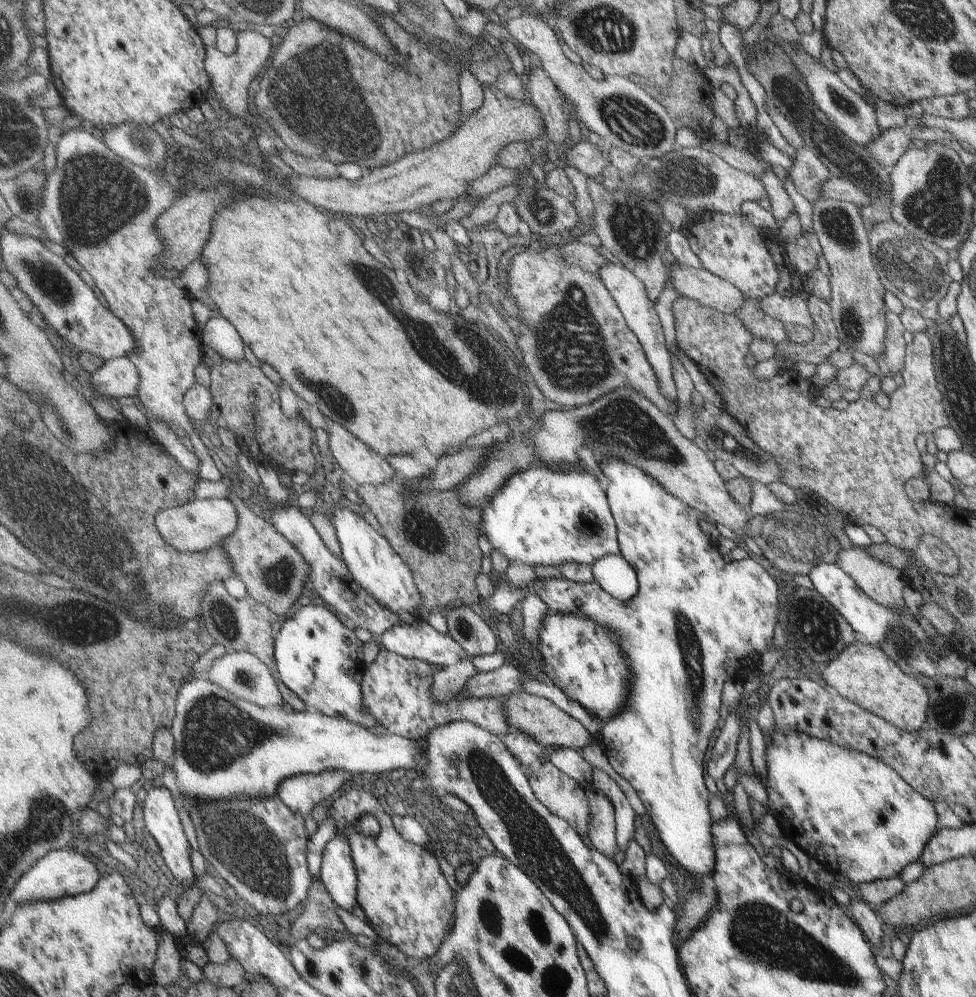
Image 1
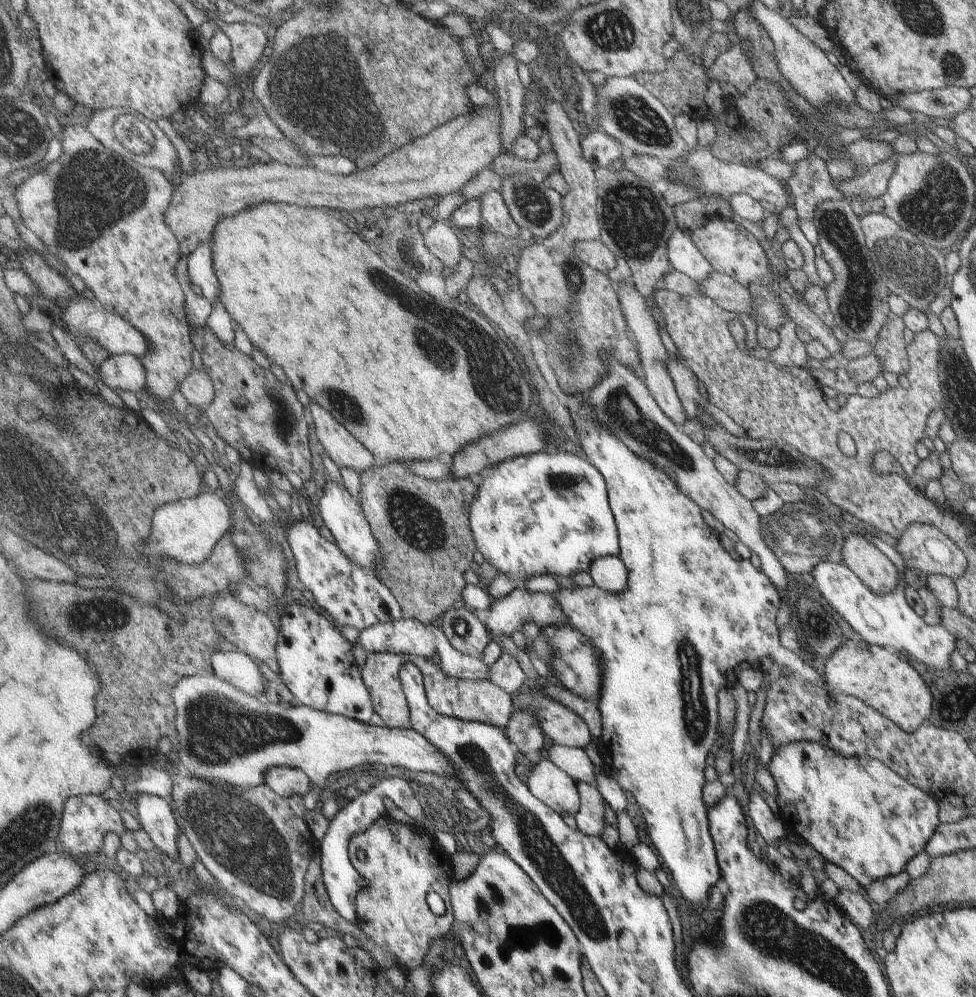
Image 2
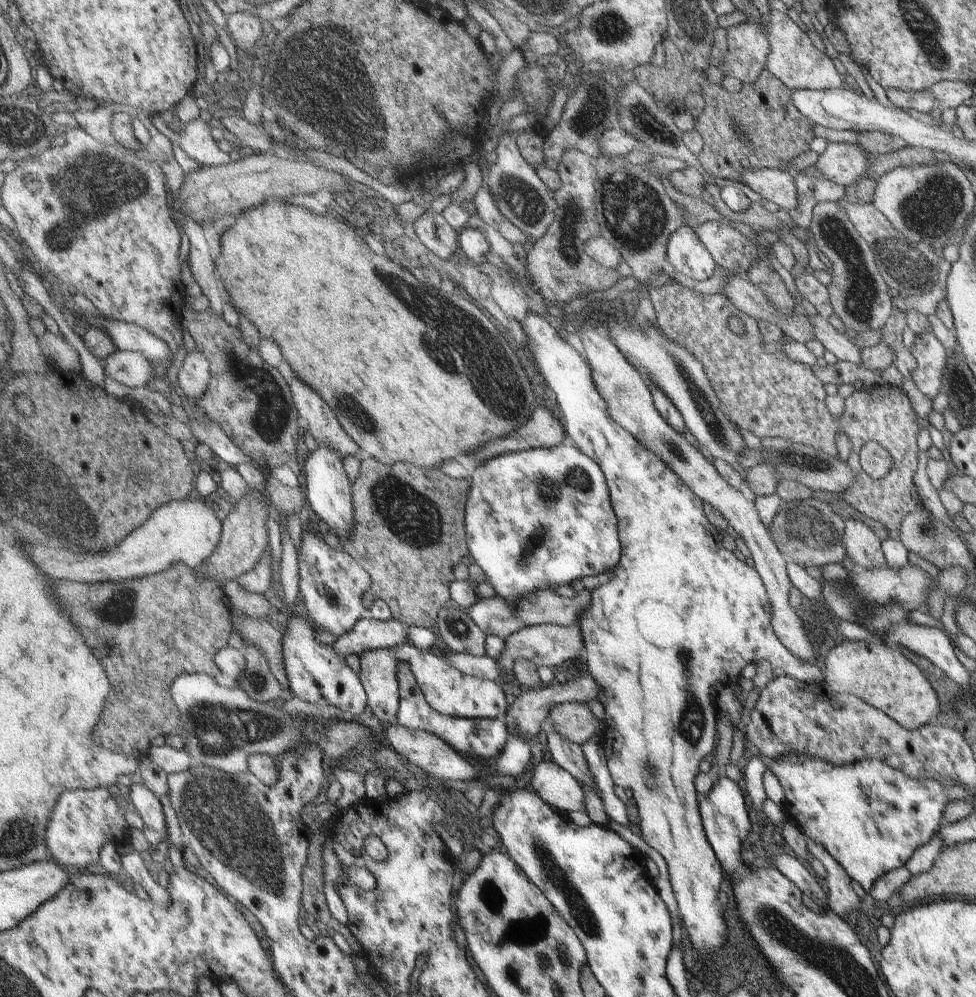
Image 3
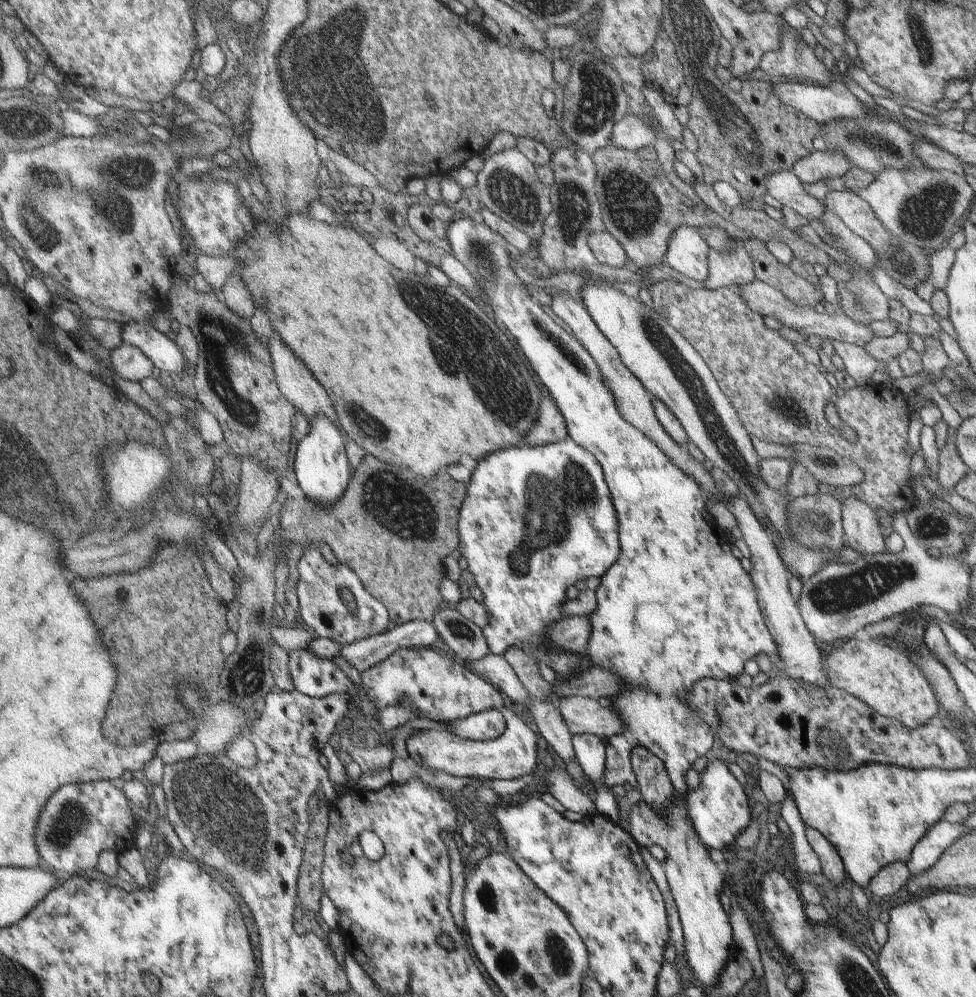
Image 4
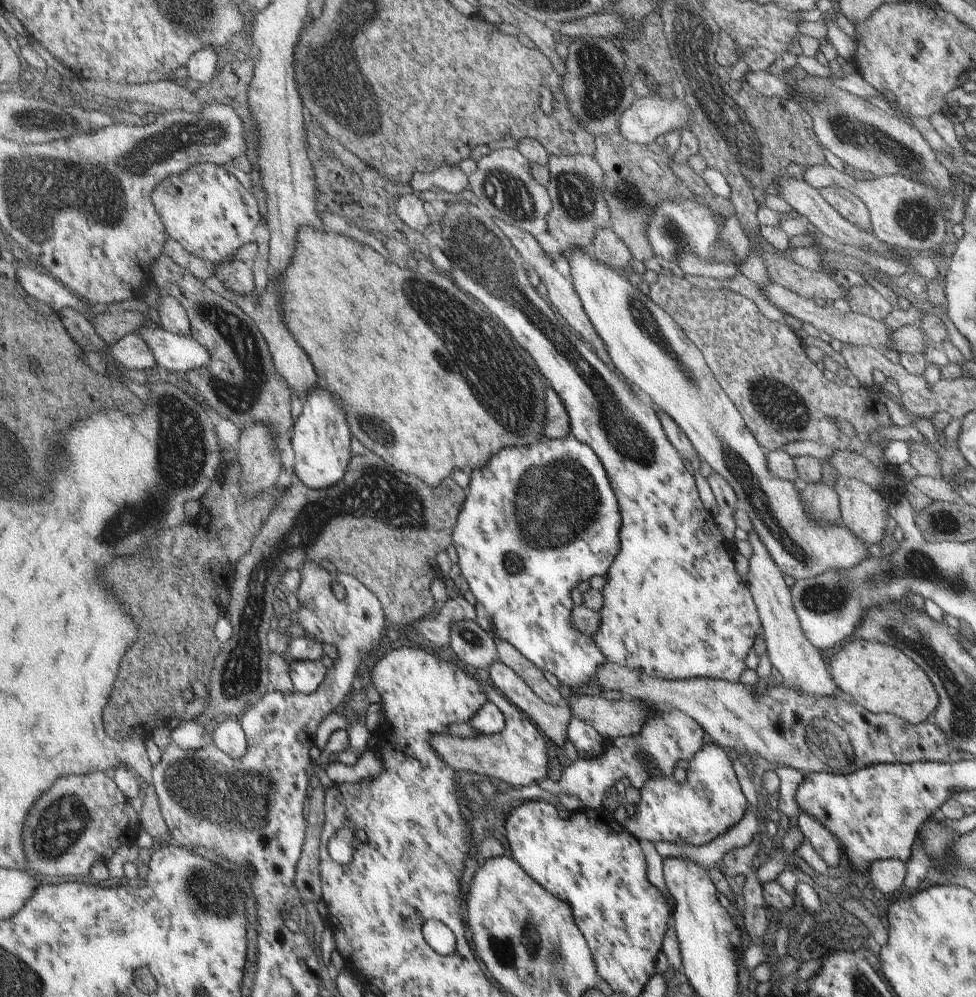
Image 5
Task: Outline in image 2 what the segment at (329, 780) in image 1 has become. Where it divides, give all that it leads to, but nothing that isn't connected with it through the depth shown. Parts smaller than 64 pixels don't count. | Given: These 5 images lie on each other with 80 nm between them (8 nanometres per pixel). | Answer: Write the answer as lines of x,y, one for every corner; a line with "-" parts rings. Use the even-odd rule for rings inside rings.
277,767
269,769
268,786
285,799
306,796
312,792
312,779
302,769

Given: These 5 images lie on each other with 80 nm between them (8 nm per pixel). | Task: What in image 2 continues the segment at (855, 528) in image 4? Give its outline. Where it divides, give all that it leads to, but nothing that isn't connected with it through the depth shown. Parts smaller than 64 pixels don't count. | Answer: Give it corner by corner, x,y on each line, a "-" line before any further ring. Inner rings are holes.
860,533
850,534
841,549
844,563
875,595
881,597
897,589
900,574
896,566

